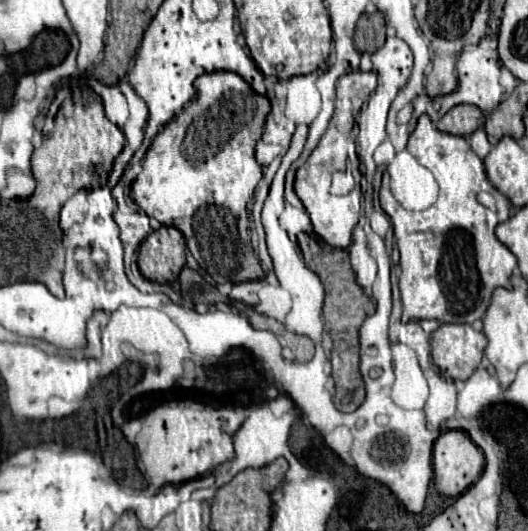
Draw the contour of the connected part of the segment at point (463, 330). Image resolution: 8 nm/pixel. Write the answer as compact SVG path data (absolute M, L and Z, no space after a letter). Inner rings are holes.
M440 325L432 333L432 359L448 379L468 379L484 357L486 337L470 325Z

